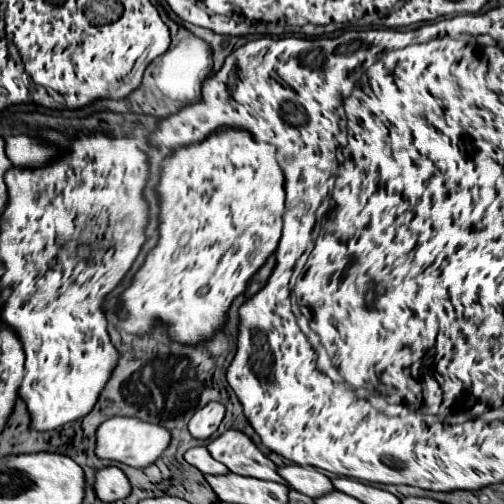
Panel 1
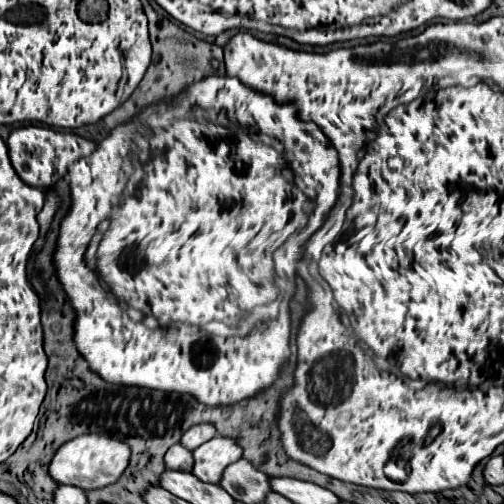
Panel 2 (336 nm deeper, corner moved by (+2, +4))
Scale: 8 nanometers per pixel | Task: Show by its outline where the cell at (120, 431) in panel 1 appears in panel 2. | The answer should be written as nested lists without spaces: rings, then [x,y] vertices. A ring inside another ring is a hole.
[[[91,433],[61,445],[55,451],[47,471],[57,485],[73,485],[83,491],[93,491],[115,483],[125,471],[127,463],[129,463],[129,447],[125,443],[115,443],[113,437]]]

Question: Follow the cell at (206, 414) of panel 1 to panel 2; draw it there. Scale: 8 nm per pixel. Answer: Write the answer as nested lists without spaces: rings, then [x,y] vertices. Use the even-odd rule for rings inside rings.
[[[201,423],[201,425],[195,425],[195,427],[191,427],[189,431],[185,431],[179,443],[181,443],[183,447],[187,447],[189,451],[193,451],[193,449],[197,449],[201,443],[205,443],[205,441],[209,441],[209,439],[213,439],[213,437],[215,437],[215,427],[211,427],[209,423]]]

